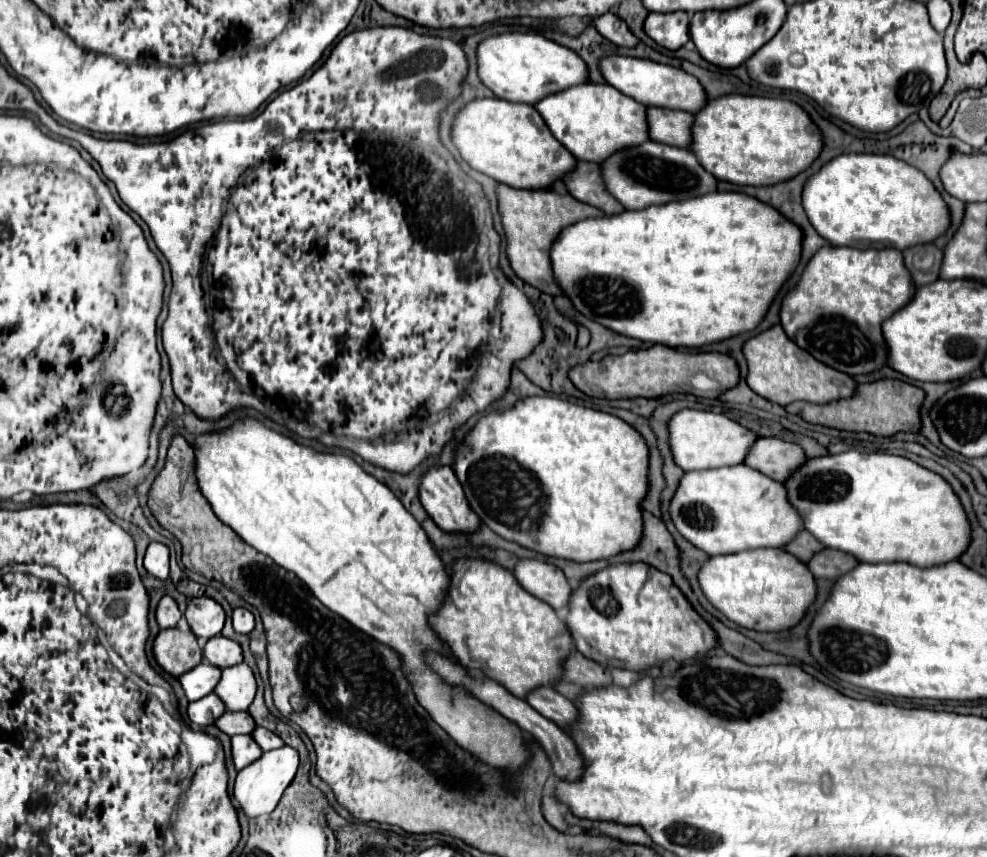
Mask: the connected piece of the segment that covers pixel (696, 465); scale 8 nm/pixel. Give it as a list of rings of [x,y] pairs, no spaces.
[[[682,410],[678,412],[670,424],[670,446],[676,464],[682,470],[706,470],[706,468],[722,468],[742,464],[756,442],[756,432],[740,426],[738,422],[726,418],[724,414],[704,412],[704,410]]]

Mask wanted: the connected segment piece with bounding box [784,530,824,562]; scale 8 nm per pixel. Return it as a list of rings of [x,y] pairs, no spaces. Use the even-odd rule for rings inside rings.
[[[802,530],[794,542],[790,542],[784,550],[790,550],[790,554],[794,554],[798,560],[802,562],[808,562],[816,552],[824,550],[824,544],[818,542],[810,532]]]

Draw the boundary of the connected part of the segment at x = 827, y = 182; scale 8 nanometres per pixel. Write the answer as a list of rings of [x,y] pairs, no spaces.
[[[842,154],[822,166],[804,186],[802,204],[816,232],[832,246],[872,248],[874,244],[886,248],[912,248],[916,244],[930,244],[942,236],[950,226],[950,210],[934,184],[914,166],[888,154]]]

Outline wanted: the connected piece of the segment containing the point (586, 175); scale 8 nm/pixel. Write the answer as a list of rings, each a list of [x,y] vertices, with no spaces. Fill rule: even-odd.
[[[578,162],[576,170],[564,178],[564,184],[570,188],[570,194],[578,200],[604,210],[606,214],[620,214],[624,206],[606,192],[606,184],[598,164],[592,162]]]

